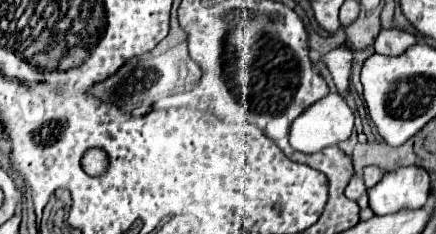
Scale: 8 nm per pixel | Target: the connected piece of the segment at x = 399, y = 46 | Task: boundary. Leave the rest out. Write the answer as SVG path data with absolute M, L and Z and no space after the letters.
M382 29L376 37L374 49L382 55L398 55L416 43L416 37L402 29Z

